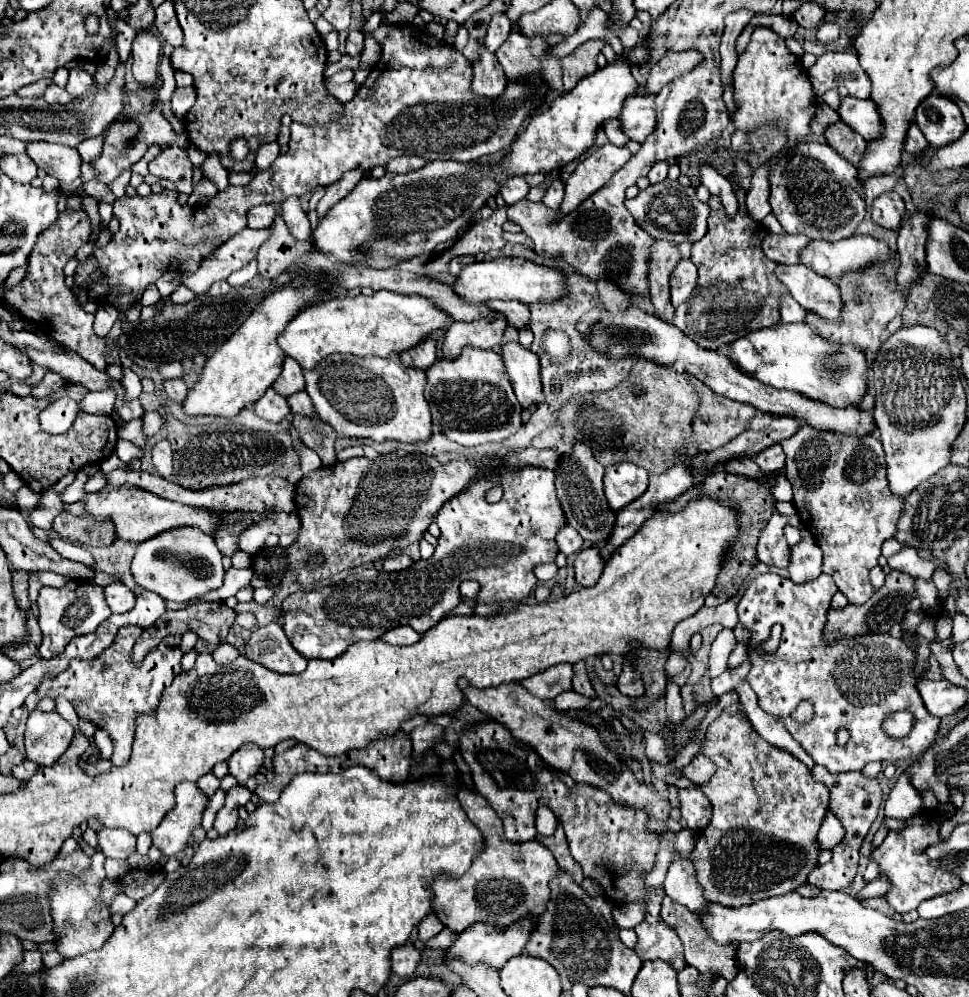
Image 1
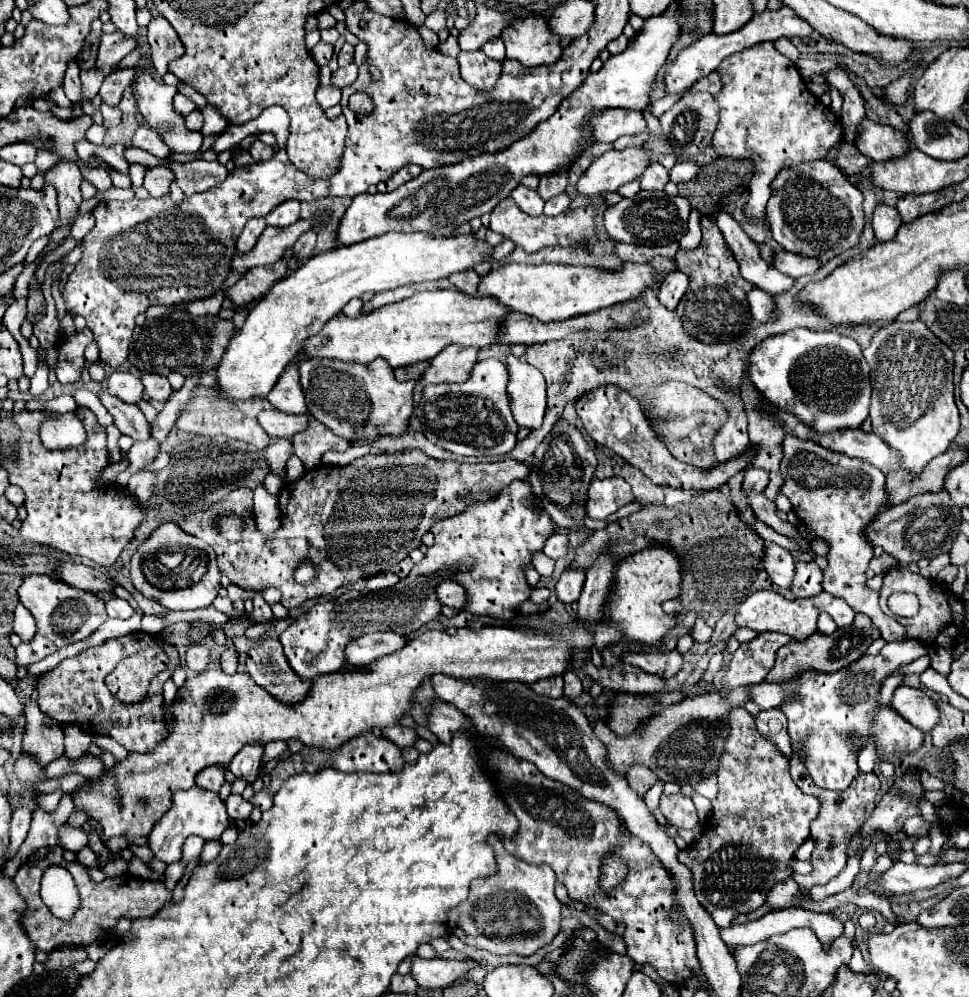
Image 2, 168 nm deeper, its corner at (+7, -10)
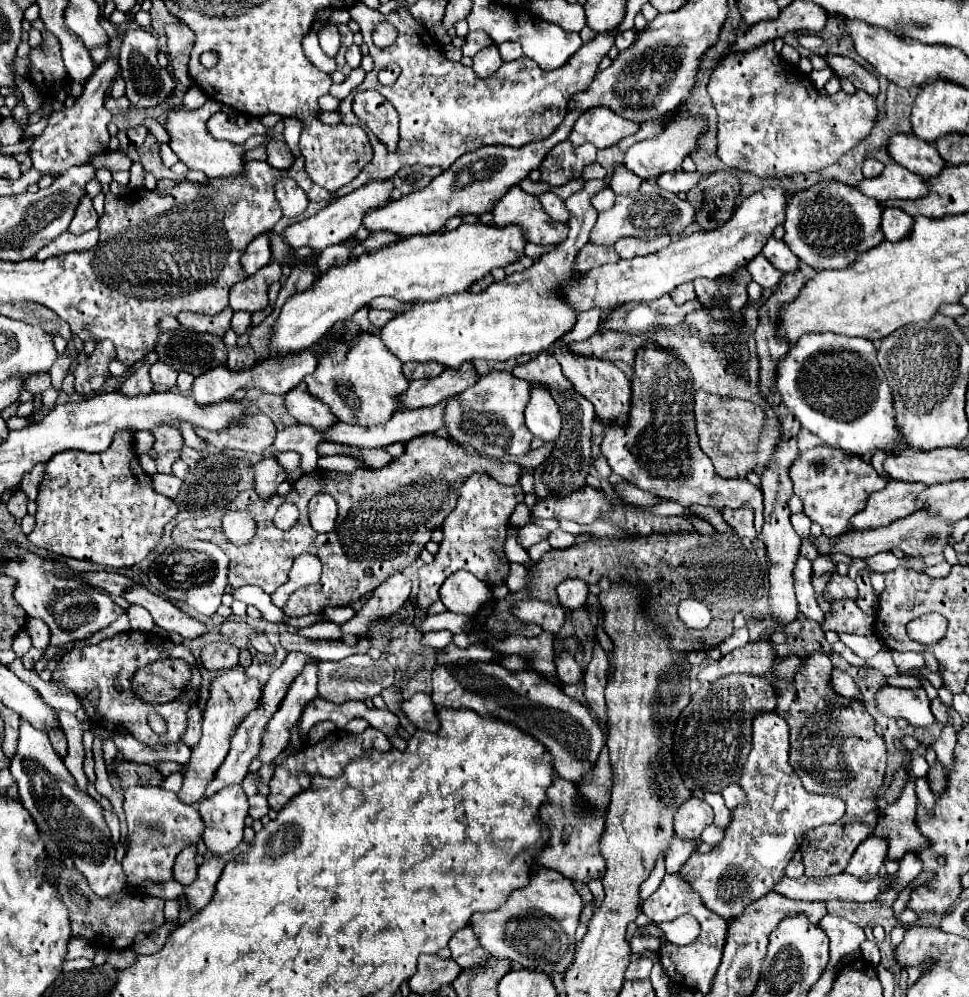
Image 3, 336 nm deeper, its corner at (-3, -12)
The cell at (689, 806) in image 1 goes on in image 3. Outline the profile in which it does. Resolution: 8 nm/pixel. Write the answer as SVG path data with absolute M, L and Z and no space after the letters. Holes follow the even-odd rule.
M688 797L688 801L680 803L674 817L674 831L680 839L700 839L700 833L706 825L712 823L712 809L706 801Z

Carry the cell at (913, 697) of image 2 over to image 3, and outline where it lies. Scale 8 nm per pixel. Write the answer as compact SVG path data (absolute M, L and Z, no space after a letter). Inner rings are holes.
M882 687L876 697L878 709L888 717L902 717L914 727L930 727L936 719L930 711L930 699L922 687L904 689L904 687Z

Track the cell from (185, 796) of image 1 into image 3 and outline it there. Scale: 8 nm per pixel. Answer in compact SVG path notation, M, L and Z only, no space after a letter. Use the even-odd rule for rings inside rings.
M232 785L212 797L200 799L198 813L204 821L202 837L208 853L230 853L242 841L244 819L248 815L248 799L240 785Z

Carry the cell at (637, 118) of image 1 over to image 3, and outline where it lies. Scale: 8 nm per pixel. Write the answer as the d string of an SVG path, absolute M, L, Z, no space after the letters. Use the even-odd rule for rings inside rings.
M592 107L580 115L576 121L570 141L574 145L592 143L598 149L606 149L616 145L620 139L634 135L640 129L634 121L618 117L608 107Z

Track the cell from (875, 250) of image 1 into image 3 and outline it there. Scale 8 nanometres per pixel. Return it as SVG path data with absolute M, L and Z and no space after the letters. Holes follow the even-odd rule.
M770 237L770 239L766 241L762 253L768 257L768 261L770 261L776 269L780 269L780 271L784 271L784 273L794 273L794 271L800 267L800 263L802 263L802 261L788 249L788 245L784 245L784 241L774 239L774 237Z

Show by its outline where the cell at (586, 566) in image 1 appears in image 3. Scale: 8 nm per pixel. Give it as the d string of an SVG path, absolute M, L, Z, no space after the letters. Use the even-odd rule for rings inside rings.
M564 581L562 585L558 585L560 605L568 609L584 607L586 597L588 597L588 585L584 585L584 581Z

